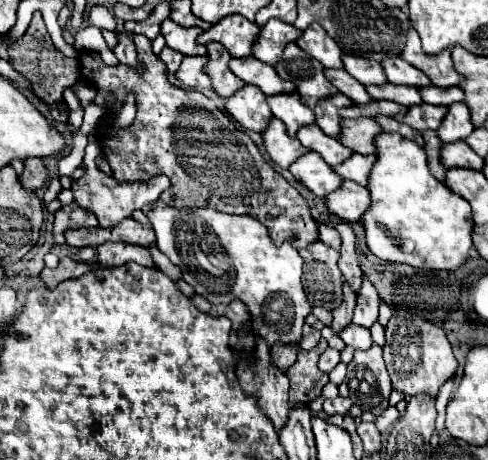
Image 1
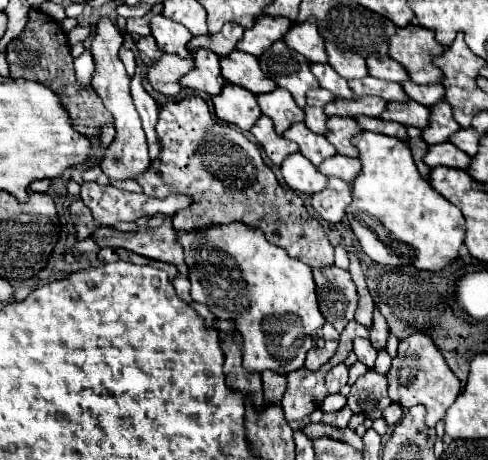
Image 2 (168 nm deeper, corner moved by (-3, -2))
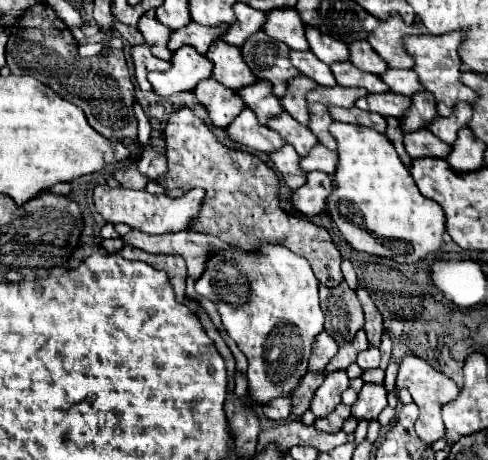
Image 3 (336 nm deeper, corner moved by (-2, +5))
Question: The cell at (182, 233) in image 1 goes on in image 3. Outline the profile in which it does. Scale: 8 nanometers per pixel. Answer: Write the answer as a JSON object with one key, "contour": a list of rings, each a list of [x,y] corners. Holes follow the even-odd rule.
{"contour":[[[262,240],[252,252],[222,250],[206,260],[206,272],[196,282],[196,292],[218,306],[228,336],[248,358],[248,388],[258,404],[278,396],[288,396],[308,370],[308,356],[314,338],[324,330],[324,314],[318,304],[318,280],[306,258],[290,252],[286,246]]]}

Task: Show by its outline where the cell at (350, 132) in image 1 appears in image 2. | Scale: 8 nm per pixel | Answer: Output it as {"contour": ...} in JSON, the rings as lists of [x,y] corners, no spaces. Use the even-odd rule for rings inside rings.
{"contour":[[[329,117],[327,119],[327,141],[337,149],[339,155],[355,157],[355,147],[351,147],[351,139],[361,133],[361,127],[351,117]]]}

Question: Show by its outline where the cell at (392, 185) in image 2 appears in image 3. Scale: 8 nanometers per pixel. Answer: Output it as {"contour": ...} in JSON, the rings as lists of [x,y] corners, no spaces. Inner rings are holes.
{"contour":[[[334,122],[330,132],[338,140],[340,162],[334,174],[334,192],[326,210],[342,236],[360,252],[410,264],[436,252],[444,242],[446,218],[440,204],[420,194],[410,170],[402,164],[386,134],[356,124]],[[362,222],[362,226],[360,226]]]}

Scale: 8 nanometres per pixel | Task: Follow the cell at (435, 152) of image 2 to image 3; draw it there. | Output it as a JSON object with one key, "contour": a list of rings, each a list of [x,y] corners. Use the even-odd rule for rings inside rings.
{"contour":[[[428,128],[418,130],[418,132],[410,132],[404,136],[404,146],[406,152],[416,160],[416,158],[426,158],[426,156],[434,156],[434,158],[448,158],[452,146],[446,144],[444,140],[438,140],[438,136],[434,136]]]}

